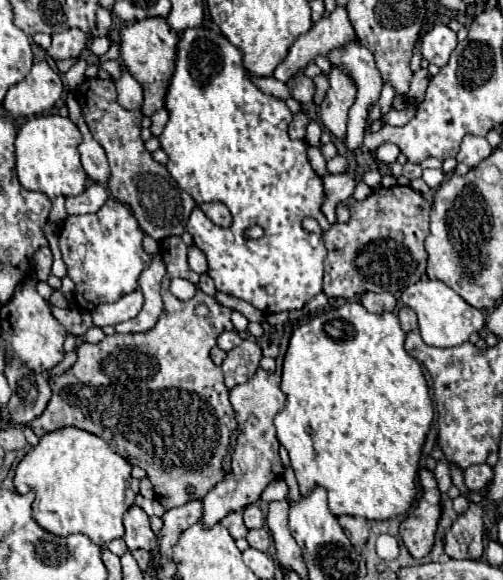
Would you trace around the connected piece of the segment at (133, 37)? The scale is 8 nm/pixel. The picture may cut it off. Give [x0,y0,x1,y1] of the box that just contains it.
[120,17,180,117]

